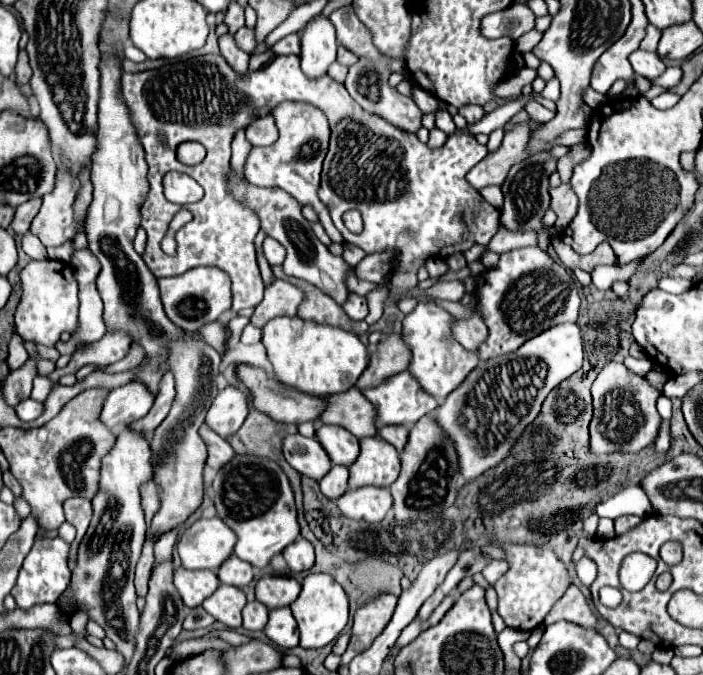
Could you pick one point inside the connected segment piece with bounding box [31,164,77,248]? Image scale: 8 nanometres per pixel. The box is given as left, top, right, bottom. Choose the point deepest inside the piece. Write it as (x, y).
(55, 223)

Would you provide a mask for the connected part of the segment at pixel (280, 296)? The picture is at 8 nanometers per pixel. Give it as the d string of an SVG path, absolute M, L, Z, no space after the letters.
M275 278L275 282L265 290L263 302L255 308L251 316L253 326L263 328L271 318L277 318L277 316L297 316L297 310L303 298L305 294L297 286Z

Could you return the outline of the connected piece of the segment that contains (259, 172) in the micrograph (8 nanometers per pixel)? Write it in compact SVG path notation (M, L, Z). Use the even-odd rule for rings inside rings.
M281 102L273 110L275 124L279 128L279 138L275 144L269 148L253 148L245 160L245 178L253 186L263 186L263 188L283 188L289 192L293 198L299 200L299 204L309 204L317 214L319 222L323 224L325 232L333 242L343 242L339 230L335 228L327 206L319 200L317 190L319 190L319 174L321 174L321 164L327 154L327 144L329 144L329 124L323 112L307 102Z

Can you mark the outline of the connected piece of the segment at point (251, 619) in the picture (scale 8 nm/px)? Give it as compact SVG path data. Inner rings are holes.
M249 602L243 608L243 628L245 630L263 630L267 624L269 610L261 602Z

